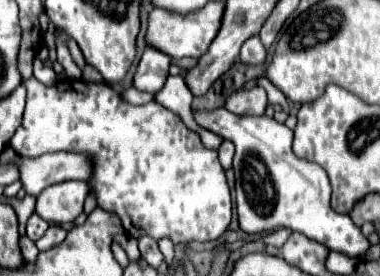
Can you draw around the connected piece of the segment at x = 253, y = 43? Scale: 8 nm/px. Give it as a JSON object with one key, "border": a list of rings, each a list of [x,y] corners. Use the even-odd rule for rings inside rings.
{"border":[[[257,36],[249,38],[249,40],[243,44],[241,56],[239,56],[239,60],[241,60],[243,64],[251,64],[251,66],[263,64],[265,58],[267,58],[267,52],[265,52],[265,48],[263,48],[263,44],[261,44],[261,40],[259,40]]]}

